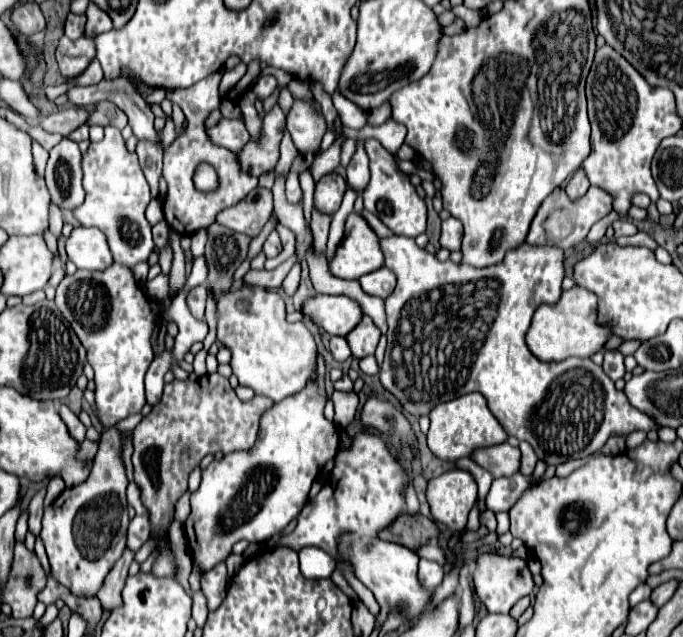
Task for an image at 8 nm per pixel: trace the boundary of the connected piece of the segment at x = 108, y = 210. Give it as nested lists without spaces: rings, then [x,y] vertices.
[[[106,126],[104,132],[104,140],[90,142],[88,150],[82,154],[82,184],[86,190],[86,200],[74,208],[72,214],[82,226],[96,226],[106,234],[110,252],[116,262],[134,266],[142,260],[148,260],[150,252],[154,250],[150,224],[144,216],[144,210],[152,200],[150,186],[142,174],[138,156],[126,150],[120,130]]]

